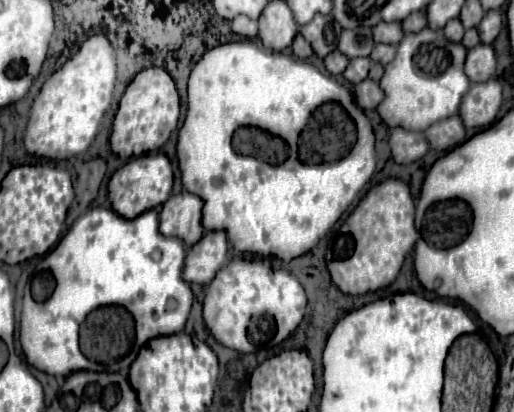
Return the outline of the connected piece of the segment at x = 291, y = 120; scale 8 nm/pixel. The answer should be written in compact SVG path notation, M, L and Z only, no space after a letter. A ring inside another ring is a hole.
M252 40L216 46L192 68L188 112L178 134L176 152L182 184L204 200L202 226L206 230L224 230L236 250L276 256L284 262L310 252L372 178L376 152L372 150L374 134L368 134L368 126L360 130L364 138L332 166L328 162L308 166L308 162L296 158L298 136L310 118L310 110L316 110L320 102L332 102L344 114L360 118L352 94L330 75L318 72L304 60L260 48ZM240 126L258 126L280 136L292 148L292 154L280 166L238 156L230 140Z

